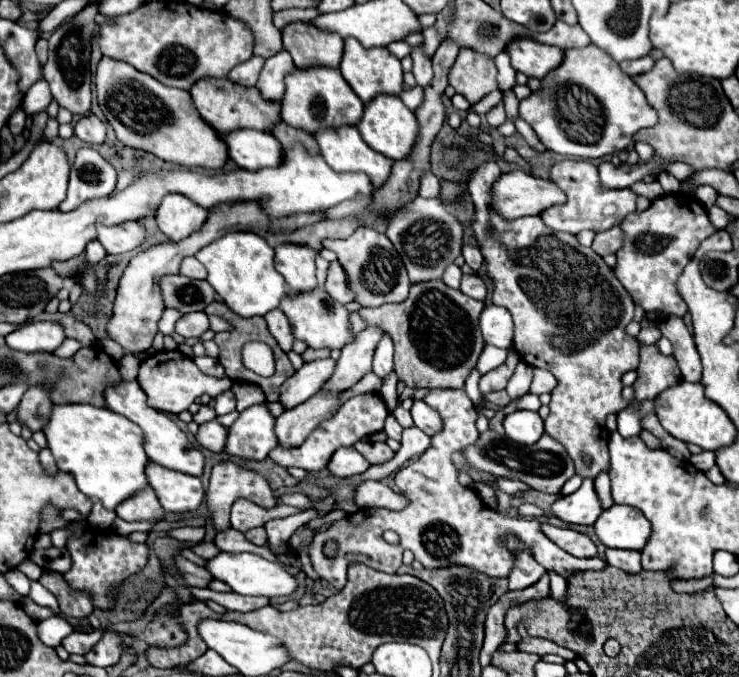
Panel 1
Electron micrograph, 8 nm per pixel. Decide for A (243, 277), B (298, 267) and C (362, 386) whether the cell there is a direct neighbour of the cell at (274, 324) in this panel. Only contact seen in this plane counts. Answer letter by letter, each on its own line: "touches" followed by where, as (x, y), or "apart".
A: touches (270, 311)
B: apart
C: apart

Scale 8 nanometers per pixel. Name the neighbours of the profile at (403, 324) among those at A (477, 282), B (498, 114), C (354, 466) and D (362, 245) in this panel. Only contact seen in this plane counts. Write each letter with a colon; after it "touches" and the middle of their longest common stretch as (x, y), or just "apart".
A: touches (470, 296)
B: apart
C: apart
D: touches (391, 302)

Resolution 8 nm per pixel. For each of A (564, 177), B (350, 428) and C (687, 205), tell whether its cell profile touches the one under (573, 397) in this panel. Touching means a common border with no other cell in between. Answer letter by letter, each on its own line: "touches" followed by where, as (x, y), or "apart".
A: touches (555, 229)
B: apart
C: touches (624, 286)

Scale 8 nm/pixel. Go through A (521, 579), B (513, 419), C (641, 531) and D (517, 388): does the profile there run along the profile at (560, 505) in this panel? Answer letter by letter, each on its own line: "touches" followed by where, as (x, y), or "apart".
A: apart
B: apart
C: touches (597, 517)
D: apart

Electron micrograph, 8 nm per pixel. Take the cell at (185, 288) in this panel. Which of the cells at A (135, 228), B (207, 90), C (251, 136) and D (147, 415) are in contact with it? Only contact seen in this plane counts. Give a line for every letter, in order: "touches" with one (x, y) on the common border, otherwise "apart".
A: apart
B: apart
C: apart
D: apart

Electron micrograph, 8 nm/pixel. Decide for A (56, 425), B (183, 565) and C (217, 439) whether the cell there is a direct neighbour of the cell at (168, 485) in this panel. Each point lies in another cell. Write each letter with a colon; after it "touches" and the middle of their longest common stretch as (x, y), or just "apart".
A: touches (146, 474)
B: apart
C: apart

